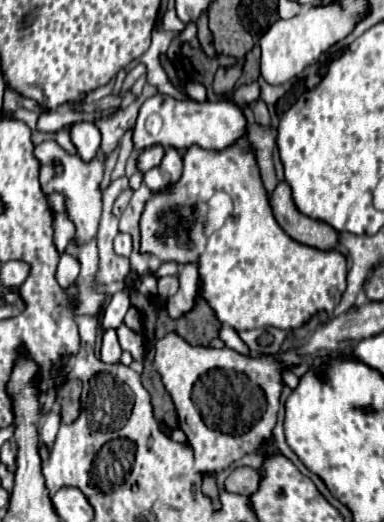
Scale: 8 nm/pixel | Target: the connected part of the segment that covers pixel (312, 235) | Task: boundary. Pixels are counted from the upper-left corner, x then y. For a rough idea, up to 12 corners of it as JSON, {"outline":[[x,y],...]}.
{"outline":[[287,182],[269,196],[275,220],[297,242],[331,250],[339,234],[303,216]]}

